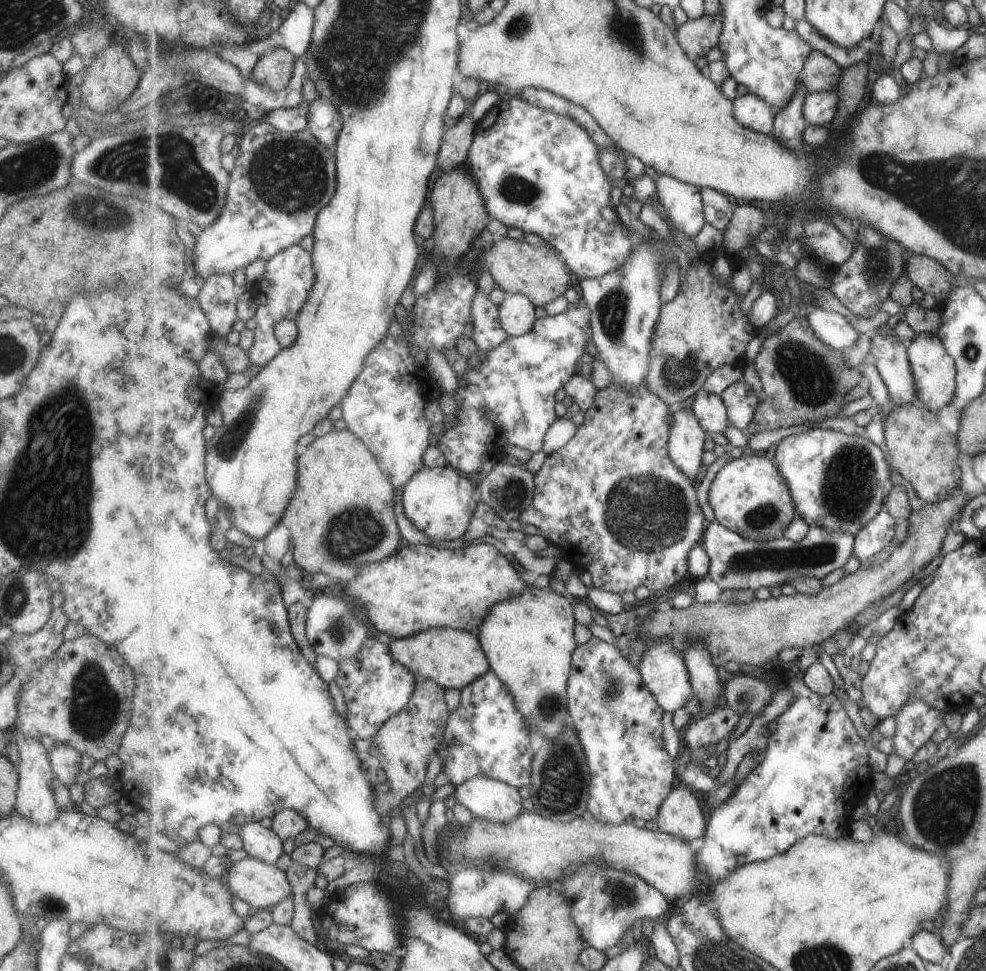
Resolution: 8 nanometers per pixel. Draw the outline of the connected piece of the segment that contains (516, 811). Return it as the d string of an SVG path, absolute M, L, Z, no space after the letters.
M476 776L460 784L454 796L473 816L494 823L513 821L525 810L517 787L488 776Z

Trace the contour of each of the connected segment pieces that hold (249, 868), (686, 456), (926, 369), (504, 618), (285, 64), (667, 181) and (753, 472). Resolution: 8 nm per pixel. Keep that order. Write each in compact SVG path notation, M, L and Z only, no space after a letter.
M251 856L234 862L226 880L235 897L257 909L273 909L281 899L295 896L281 868Z
M691 406L678 408L671 426L669 450L673 462L695 483L704 474L703 454L707 433Z
M916 333L908 346L908 353L919 400L936 412L943 406L951 404L956 388L956 367L954 358L945 348L940 336L936 333Z
M527 585L523 592L513 598L496 602L491 607L489 618L480 628L480 641L493 669L514 694L520 711L526 716L530 733L538 733L542 738L555 738L570 720L570 698L568 680L572 673L572 660L578 642L576 641L573 598L561 596L553 590L538 589Z
M277 47L265 52L252 70L251 78L266 89L282 91L289 86L298 61L290 50Z
M656 173L657 195L670 222L684 235L695 240L706 222L704 196L698 186L673 175Z
M753 454L740 456L729 461L718 473L710 488L710 503L715 518L723 526L737 531L746 539L755 539L765 542L780 539L784 536L785 529L798 515L796 502L790 491L787 479L782 475L779 466L775 466L774 459L769 460L767 456L756 456Z

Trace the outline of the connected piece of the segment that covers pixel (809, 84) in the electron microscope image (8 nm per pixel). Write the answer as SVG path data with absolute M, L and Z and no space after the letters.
M812 50L805 63L802 81L809 93L831 91L834 87L837 88L843 71L835 60L831 60L823 52Z

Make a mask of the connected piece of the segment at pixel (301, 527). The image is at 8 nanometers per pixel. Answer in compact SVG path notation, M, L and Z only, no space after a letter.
M348 429L335 430L328 432L325 436L317 437L309 446L303 449L298 458L298 465L300 466L300 480L298 481L298 489L296 496L293 497L292 504L289 505L285 513L282 523L291 529L292 544L293 544L293 558L299 567L303 568L309 573L317 573L321 570L321 566L325 566L325 560L329 558L339 558L343 564L371 564L371 562L381 562L385 558L389 558L391 554L395 554L403 542L402 532L398 525L397 514L395 514L395 486L391 478L385 474L385 471L377 462L376 456L372 453L370 448L361 440L354 432Z

